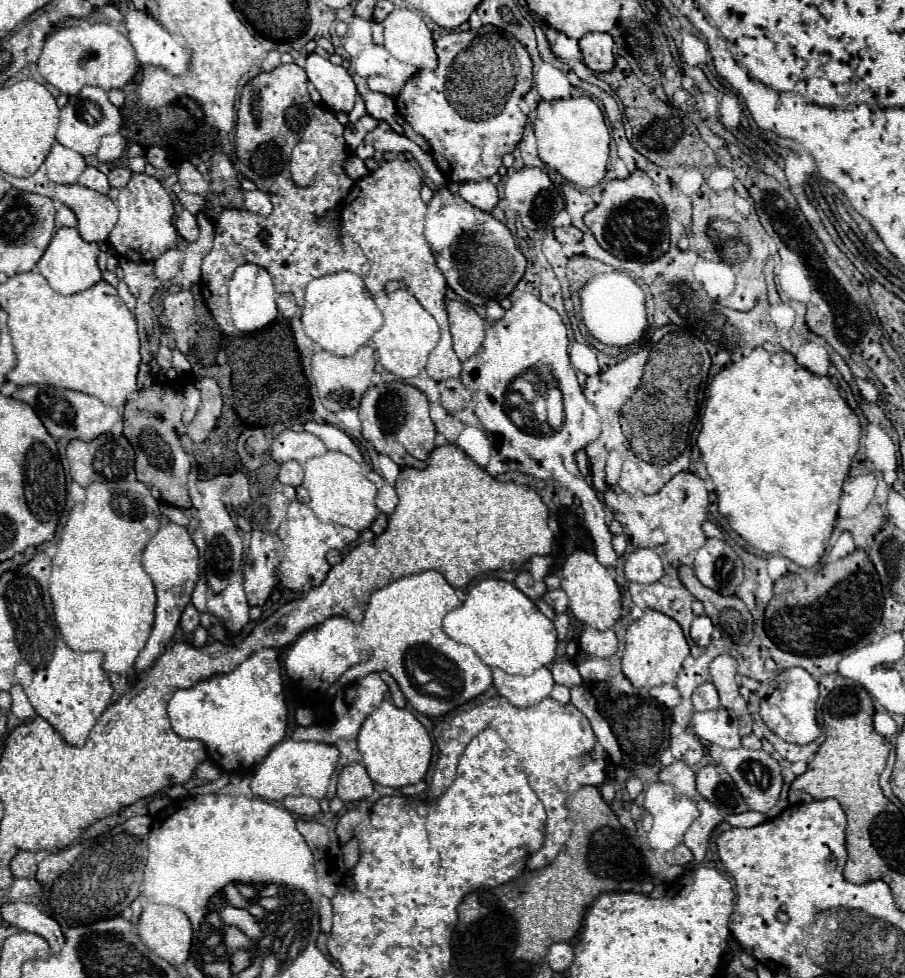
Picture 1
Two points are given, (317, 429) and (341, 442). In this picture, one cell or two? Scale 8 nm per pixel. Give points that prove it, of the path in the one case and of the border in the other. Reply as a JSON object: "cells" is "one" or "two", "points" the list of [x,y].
{"cells":"one","points":[[330,434]]}

